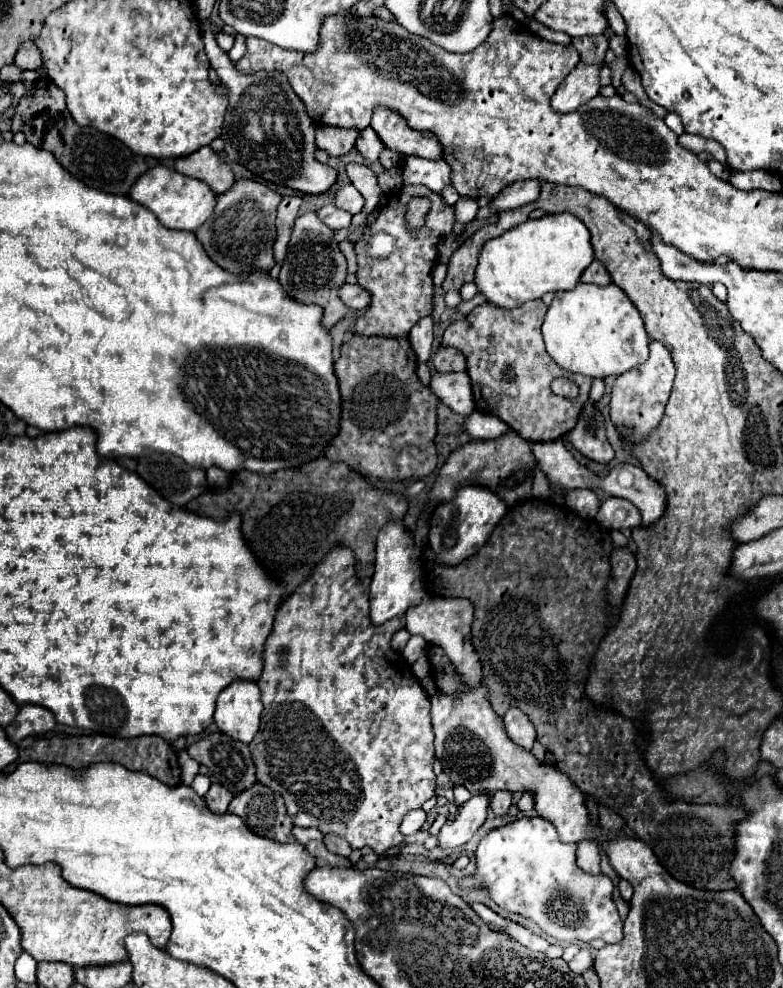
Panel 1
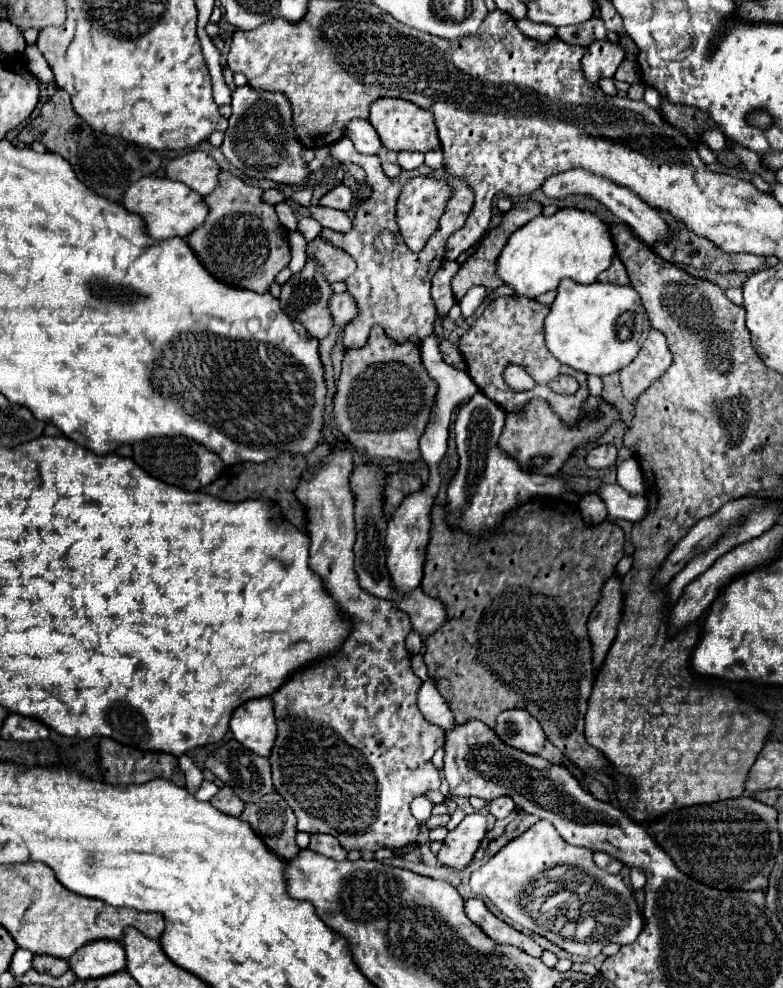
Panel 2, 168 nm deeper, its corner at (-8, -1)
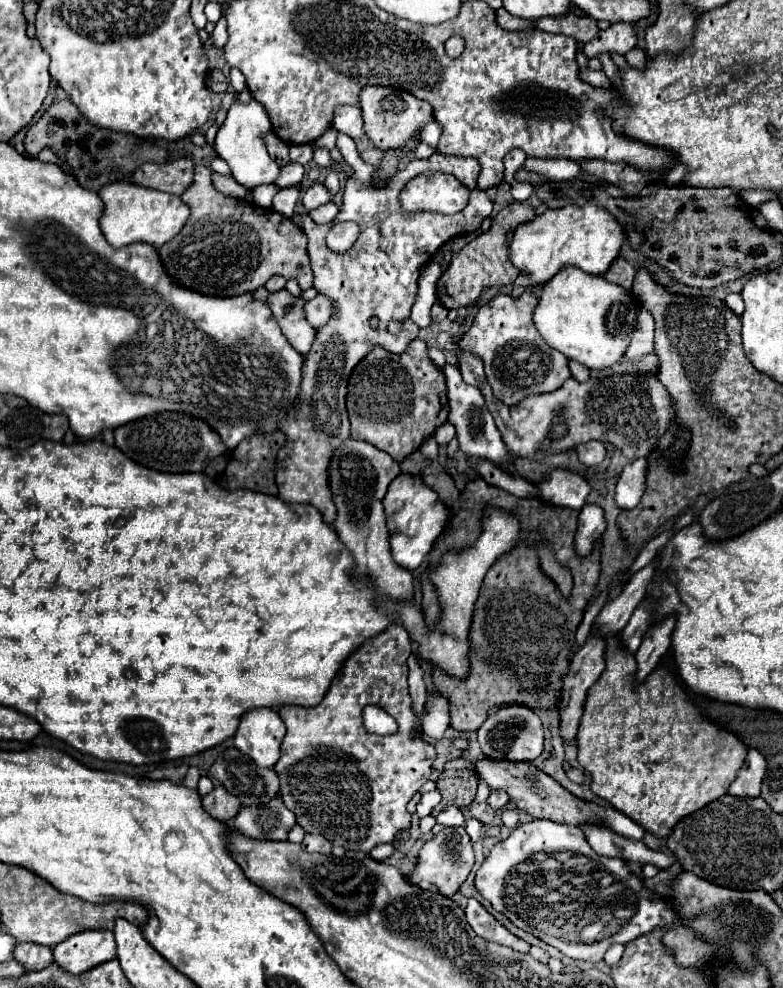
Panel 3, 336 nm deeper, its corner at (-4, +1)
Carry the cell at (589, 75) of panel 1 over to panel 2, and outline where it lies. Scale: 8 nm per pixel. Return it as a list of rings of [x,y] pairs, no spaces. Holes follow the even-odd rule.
[[[600,40],[592,42],[586,50],[586,56],[582,58],[582,70],[588,82],[596,84],[602,76],[614,76],[616,68],[624,60],[624,46],[610,42],[610,40]]]

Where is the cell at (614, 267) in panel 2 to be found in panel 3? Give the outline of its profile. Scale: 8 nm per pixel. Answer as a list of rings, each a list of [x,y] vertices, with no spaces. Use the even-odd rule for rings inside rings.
[[[620,256],[620,258],[616,258],[616,260],[612,262],[612,266],[610,266],[608,272],[604,274],[604,278],[606,278],[608,282],[612,282],[612,284],[618,284],[618,286],[626,288],[626,290],[630,292],[632,280],[634,280],[634,268],[632,268],[632,264],[630,264],[628,260],[624,260],[624,258]]]

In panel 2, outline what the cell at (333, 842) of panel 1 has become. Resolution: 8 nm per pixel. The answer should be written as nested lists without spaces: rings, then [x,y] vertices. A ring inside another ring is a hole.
[[[314,834],[314,836],[310,836],[308,848],[316,850],[316,852],[320,852],[324,856],[330,856],[334,860],[344,860],[346,858],[346,850],[330,834]]]

